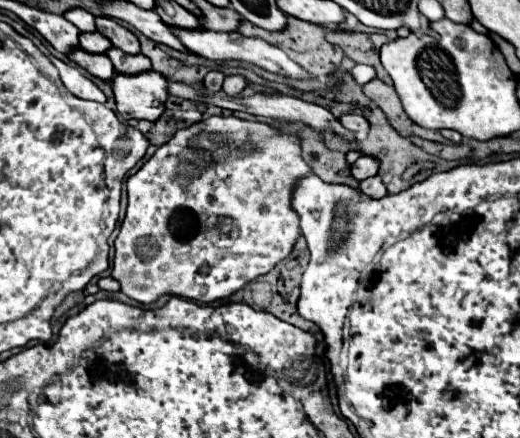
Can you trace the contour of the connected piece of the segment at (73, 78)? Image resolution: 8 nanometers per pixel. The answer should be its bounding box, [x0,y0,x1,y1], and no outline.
[53,59,107,103]

